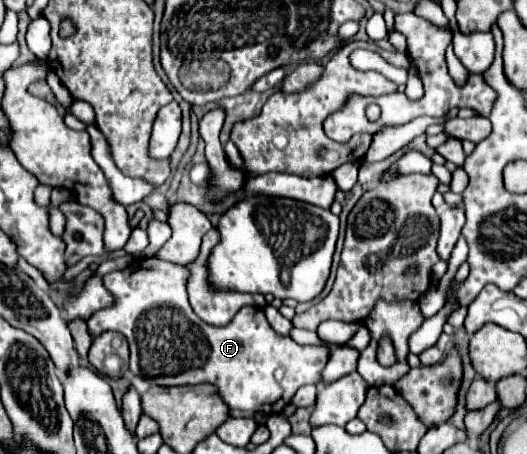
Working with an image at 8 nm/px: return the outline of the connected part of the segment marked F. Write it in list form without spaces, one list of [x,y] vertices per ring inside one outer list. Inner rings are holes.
[[[207,233],[199,257],[187,267],[171,265],[157,257],[141,257],[133,259],[123,271],[103,275],[103,285],[113,295],[113,305],[95,311],[87,319],[89,331],[93,337],[103,331],[125,333],[131,347],[131,373],[153,385],[171,387],[213,383],[231,409],[263,415],[281,413],[301,385],[321,383],[321,373],[329,359],[329,347],[299,345],[291,337],[277,335],[261,309],[267,305],[263,295],[245,295],[227,289],[221,293],[215,291],[207,279],[207,261],[217,241],[220,241],[219,233]],[[189,269],[191,285],[187,285]],[[193,311],[203,321],[199,321]]]

